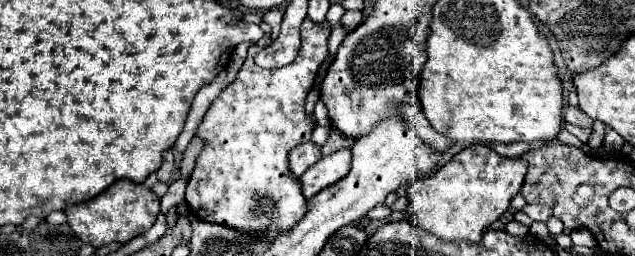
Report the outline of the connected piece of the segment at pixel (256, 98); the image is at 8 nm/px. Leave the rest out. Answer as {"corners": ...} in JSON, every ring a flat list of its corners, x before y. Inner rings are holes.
{"corners":[[305,18,301,24,299,56,291,64,283,68,273,68,273,70,265,70,255,64,253,58,259,52,259,46,249,48,237,78,211,104,211,108,207,110,197,130,197,136,205,140,205,148,197,158,197,164,189,178,187,194,185,194,189,208,195,216,207,222,229,224,233,228,241,228,247,232,269,230,269,236,275,236,277,232,293,228,293,224,297,224,303,218,307,210,305,206,307,200,301,194,301,182,289,174,287,154,297,144,307,142,315,128,315,120,305,116,305,98,313,86,313,78,317,74,319,64,327,56,327,38,329,38,329,26,313,28,313,24,309,24,309,20],[225,96,239,108,225,108]]}

